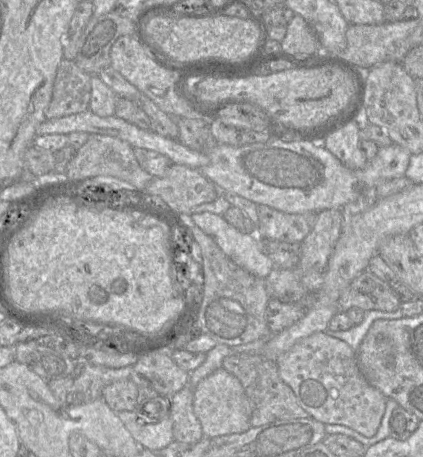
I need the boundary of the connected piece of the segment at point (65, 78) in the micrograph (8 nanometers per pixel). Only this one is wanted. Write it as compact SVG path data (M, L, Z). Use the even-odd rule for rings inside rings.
M63 58L57 69L52 97L45 109L45 118L61 118L89 109L91 77L74 60Z

